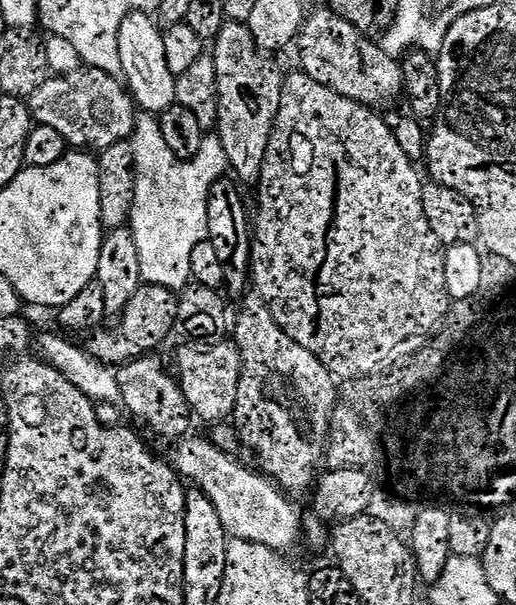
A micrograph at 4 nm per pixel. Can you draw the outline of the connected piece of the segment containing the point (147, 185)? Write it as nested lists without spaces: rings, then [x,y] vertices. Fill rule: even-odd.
[[[140,113],[130,140],[136,177],[132,185],[130,230],[137,245],[139,273],[145,284],[183,290],[191,282],[190,257],[194,247],[209,238],[208,197],[212,184],[229,170],[219,138],[209,138],[194,159],[179,159],[170,153],[162,137],[159,118]]]

